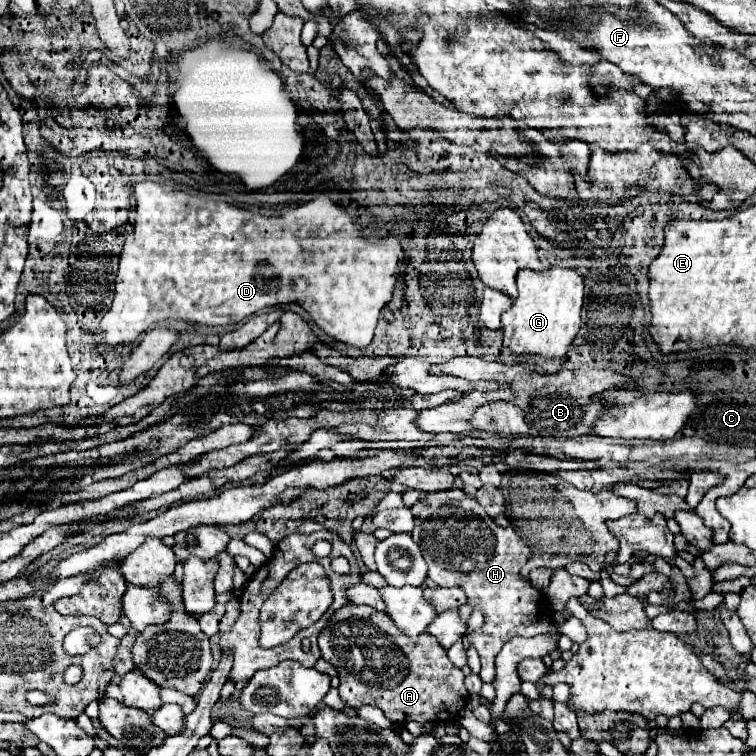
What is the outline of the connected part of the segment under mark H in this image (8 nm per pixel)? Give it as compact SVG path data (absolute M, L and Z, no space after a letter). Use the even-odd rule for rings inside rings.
M462 490L424 492L412 506L414 530L412 538L420 546L428 564L428 578L438 586L458 586L468 596L472 610L482 610L484 626L478 632L468 632L468 642L478 650L482 660L480 678L494 680L494 658L512 636L536 636L550 630L552 608L544 594L536 592L526 578L520 578L520 568L532 556L532 550L514 532L512 526L500 528L486 510Z

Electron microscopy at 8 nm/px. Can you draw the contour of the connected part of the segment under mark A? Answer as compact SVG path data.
M346 604L342 610L336 610L324 630L318 636L318 646L322 652L322 658L328 660L340 678L340 698L352 706L378 706L384 716L394 722L402 724L408 720L414 722L446 722L454 720L458 712L466 706L468 692L464 688L464 674L460 668L452 666L452 662L446 656L446 650L432 638L430 634L420 634L416 640L408 638L404 632L400 632L392 620L384 612L376 612L374 608L368 606L358 606L358 604Z

